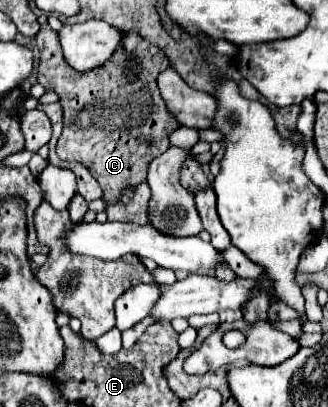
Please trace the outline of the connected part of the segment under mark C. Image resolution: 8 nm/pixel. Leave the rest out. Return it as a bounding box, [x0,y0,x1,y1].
[35,22,179,202]

